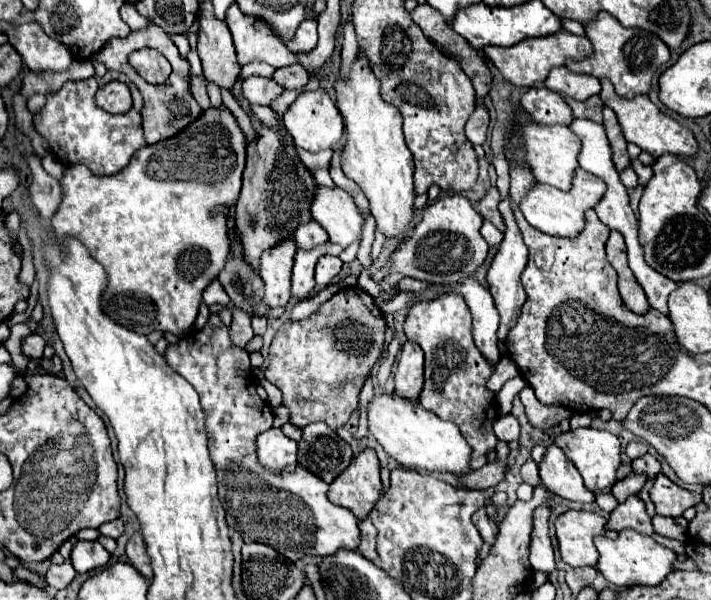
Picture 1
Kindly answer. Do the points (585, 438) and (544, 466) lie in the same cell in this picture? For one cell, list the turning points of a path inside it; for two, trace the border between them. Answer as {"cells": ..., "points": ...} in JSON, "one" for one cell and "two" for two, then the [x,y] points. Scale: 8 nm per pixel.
{"cells":"two","points":[[554,442],[554,444],[559,445],[563,449],[565,455],[575,464],[583,478],[585,487],[596,494]]}

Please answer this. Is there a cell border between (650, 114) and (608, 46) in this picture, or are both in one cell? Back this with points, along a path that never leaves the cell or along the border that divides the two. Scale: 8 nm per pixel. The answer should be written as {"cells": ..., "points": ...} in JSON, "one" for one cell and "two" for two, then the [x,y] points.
{"cells":"two","points":[[600,80],[608,79],[613,84],[619,97],[634,99],[639,95],[648,95]]}

